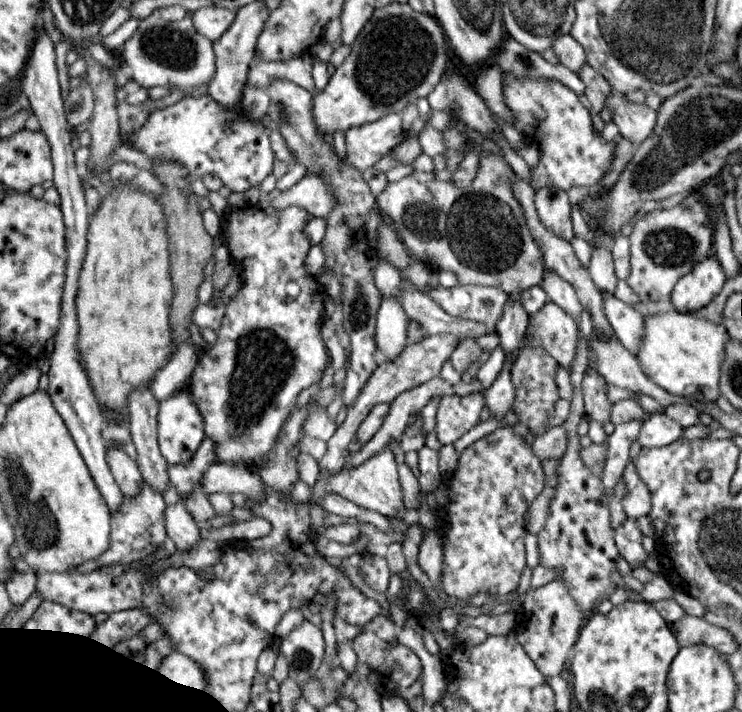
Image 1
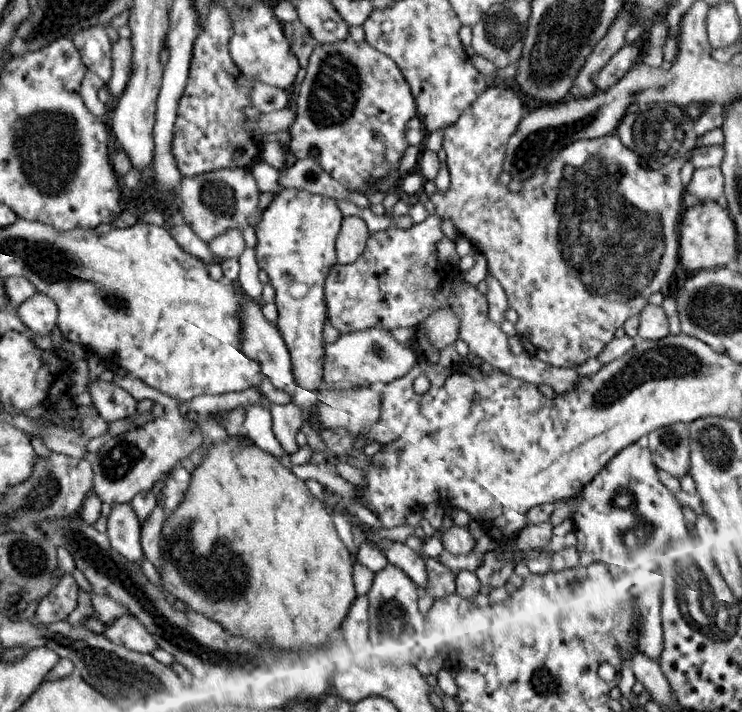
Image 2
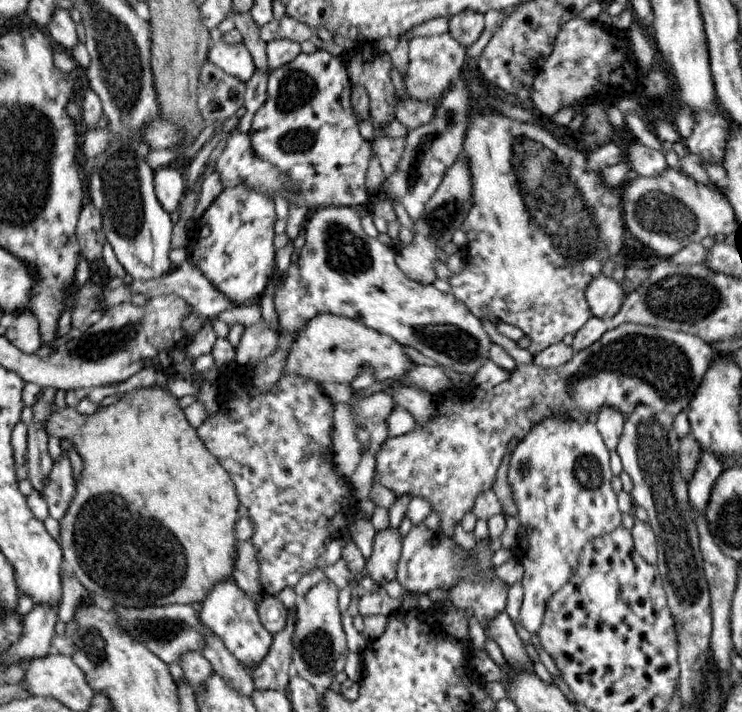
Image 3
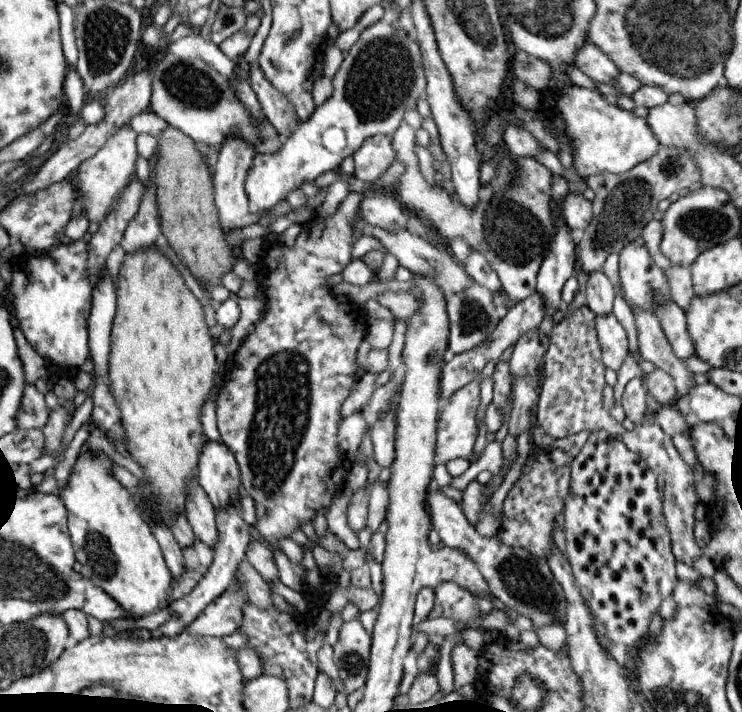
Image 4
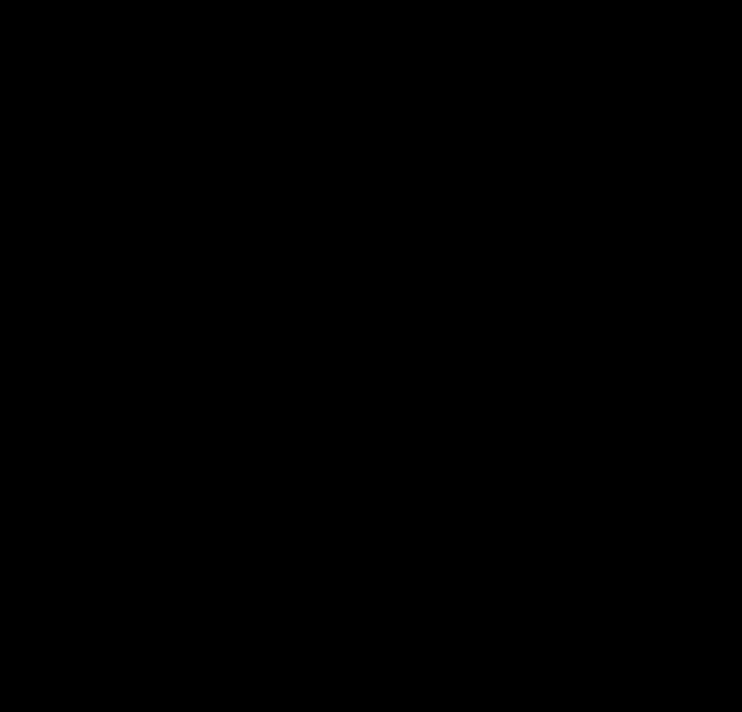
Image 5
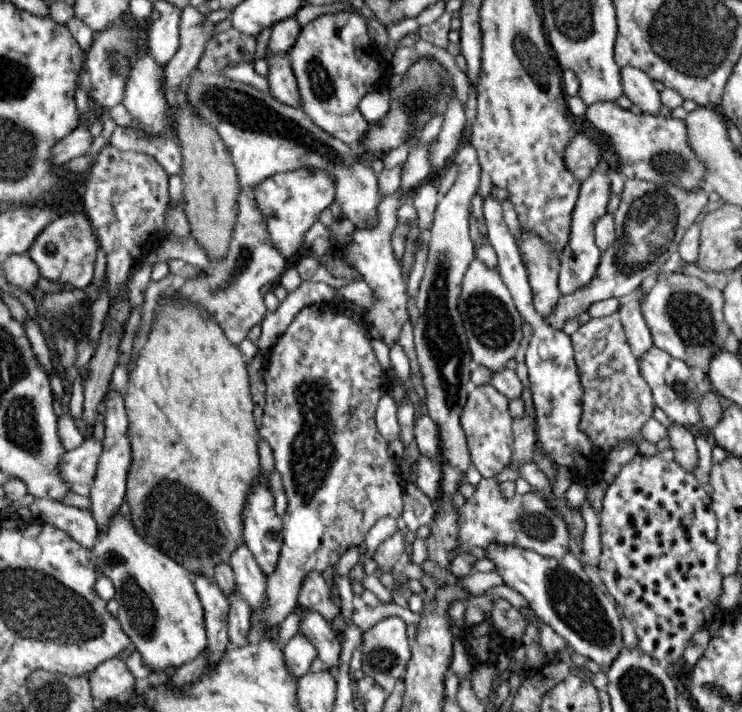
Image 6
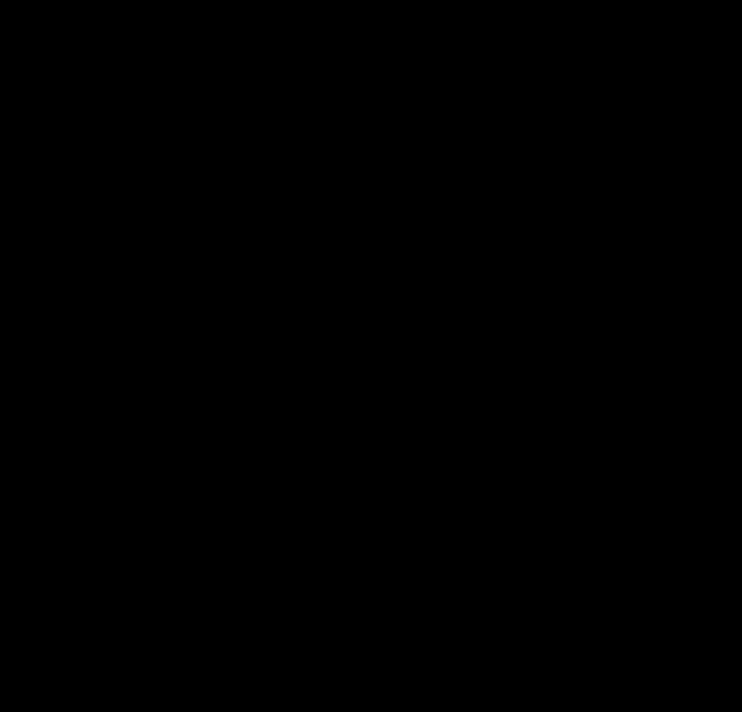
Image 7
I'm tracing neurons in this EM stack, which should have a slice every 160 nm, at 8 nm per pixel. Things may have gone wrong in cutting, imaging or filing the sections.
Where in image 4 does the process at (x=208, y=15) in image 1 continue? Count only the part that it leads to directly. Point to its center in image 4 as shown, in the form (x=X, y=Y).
(x=233, y=47)

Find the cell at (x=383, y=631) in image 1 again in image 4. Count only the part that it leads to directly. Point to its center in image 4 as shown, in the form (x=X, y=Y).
(x=464, y=660)

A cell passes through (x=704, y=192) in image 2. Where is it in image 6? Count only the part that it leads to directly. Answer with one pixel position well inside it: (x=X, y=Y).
(x=638, y=87)

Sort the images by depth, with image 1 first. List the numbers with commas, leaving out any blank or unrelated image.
1, 4, 6, 3, 2

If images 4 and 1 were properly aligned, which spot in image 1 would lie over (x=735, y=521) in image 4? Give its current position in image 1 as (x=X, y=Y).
(x=696, y=542)

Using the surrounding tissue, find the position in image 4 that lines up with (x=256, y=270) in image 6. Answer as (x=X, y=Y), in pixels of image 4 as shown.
(x=226, y=258)

